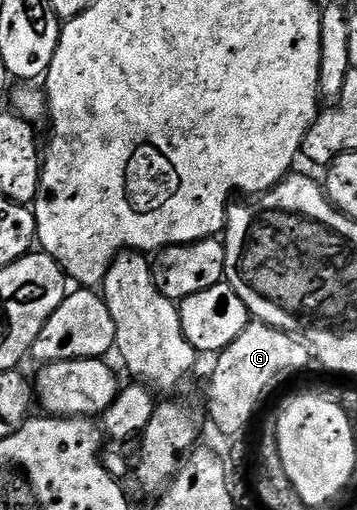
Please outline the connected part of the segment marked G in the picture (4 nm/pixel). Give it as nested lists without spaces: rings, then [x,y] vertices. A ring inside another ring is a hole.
[[[250,320],[248,327],[221,353],[216,354],[213,374],[209,377],[209,398],[204,408],[208,420],[213,421],[227,436],[236,438],[253,421],[261,400],[276,387],[280,381],[288,379],[292,373],[311,365],[311,350],[300,337],[285,333],[265,325],[261,321]]]

